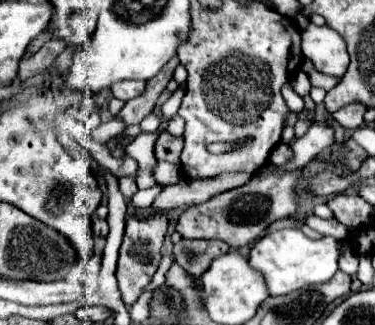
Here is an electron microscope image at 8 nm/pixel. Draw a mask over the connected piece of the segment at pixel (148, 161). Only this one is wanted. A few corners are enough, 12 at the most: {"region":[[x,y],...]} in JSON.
{"region":[[141,133],[125,147],[139,163],[139,189],[156,183],[154,143],[161,133]]}

